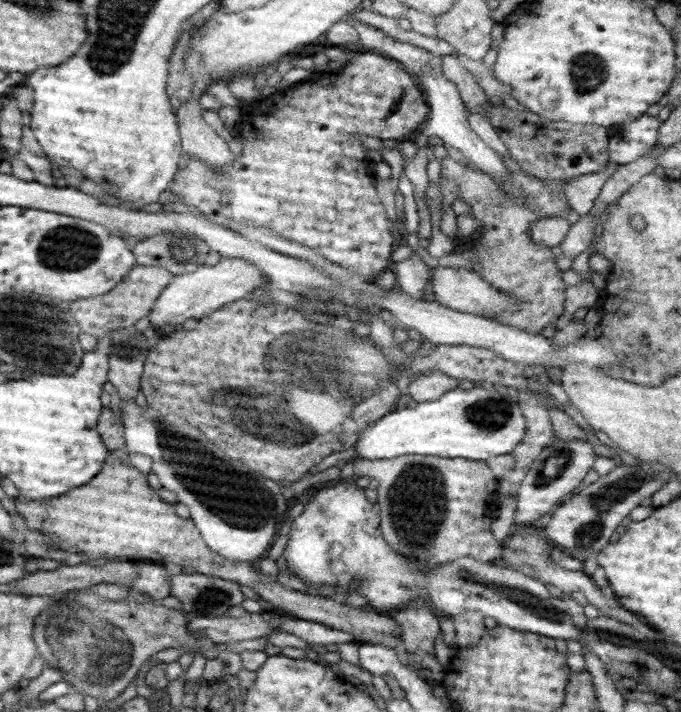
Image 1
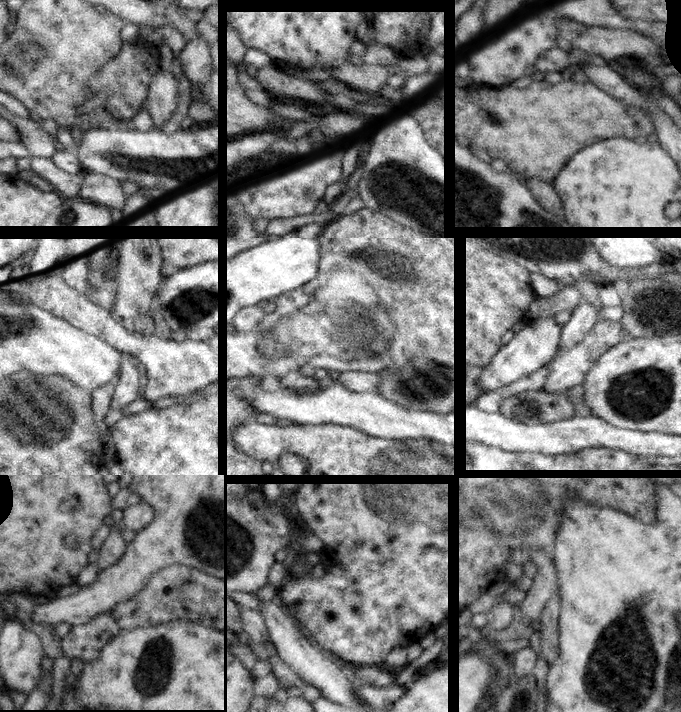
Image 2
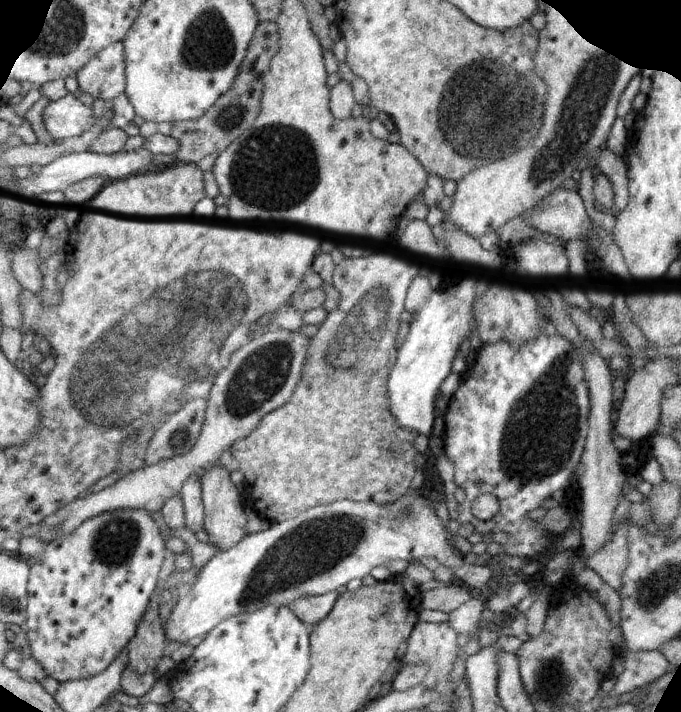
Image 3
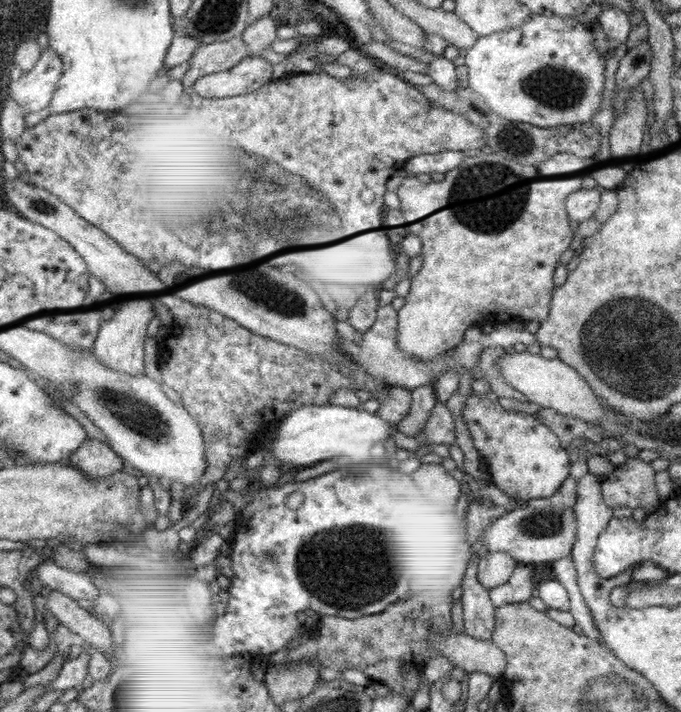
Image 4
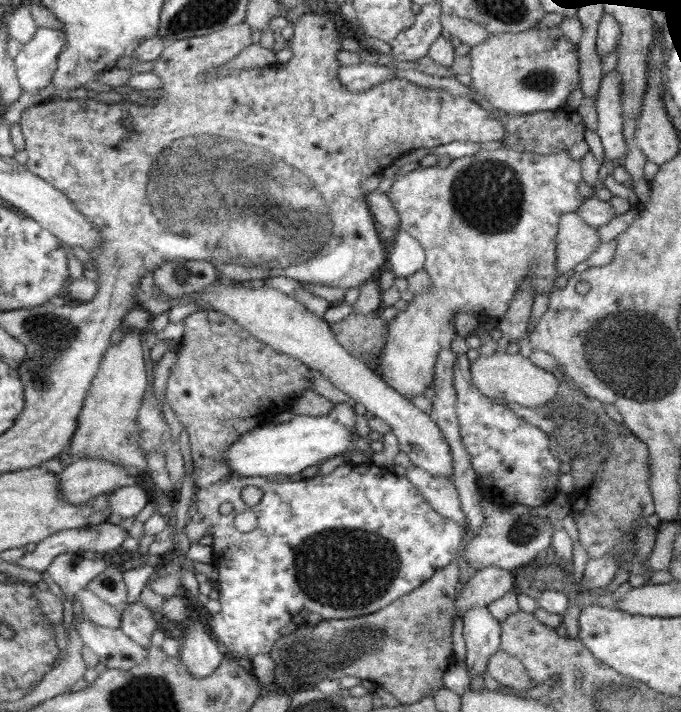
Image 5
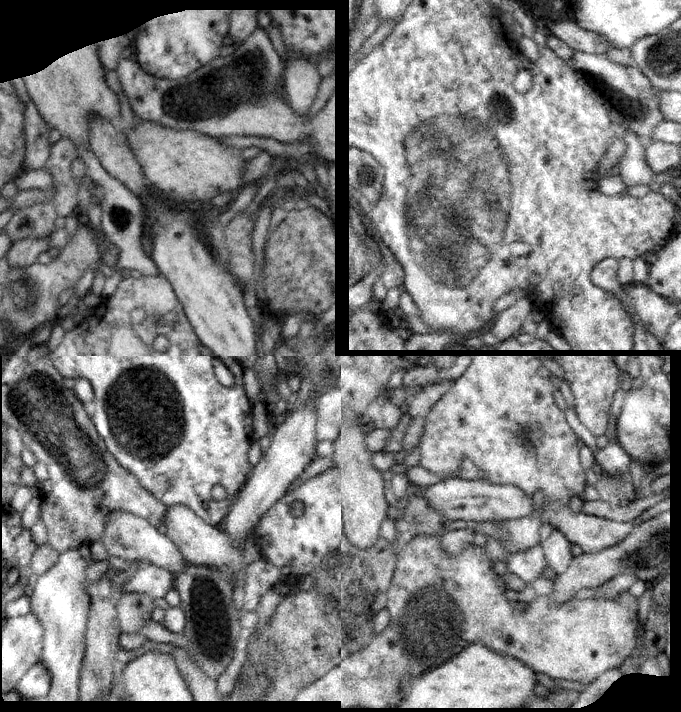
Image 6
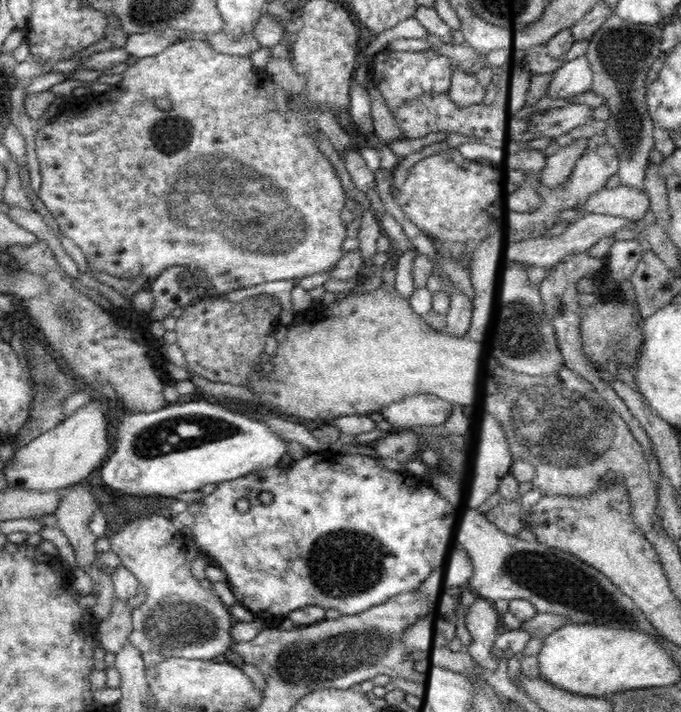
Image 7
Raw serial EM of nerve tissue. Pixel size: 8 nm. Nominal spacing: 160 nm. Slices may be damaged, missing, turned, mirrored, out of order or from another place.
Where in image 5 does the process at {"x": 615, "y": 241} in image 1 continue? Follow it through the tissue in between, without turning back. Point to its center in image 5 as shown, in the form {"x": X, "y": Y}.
{"x": 620, "y": 342}

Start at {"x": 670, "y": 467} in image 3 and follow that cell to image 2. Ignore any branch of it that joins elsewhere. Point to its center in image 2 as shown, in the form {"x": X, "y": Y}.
{"x": 195, "y": 59}

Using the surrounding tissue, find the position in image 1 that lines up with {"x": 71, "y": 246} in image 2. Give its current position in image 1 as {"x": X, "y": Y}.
{"x": 576, "y": 526}

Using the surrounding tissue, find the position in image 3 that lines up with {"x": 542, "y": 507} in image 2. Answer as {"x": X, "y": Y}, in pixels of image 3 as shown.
{"x": 93, "y": 397}

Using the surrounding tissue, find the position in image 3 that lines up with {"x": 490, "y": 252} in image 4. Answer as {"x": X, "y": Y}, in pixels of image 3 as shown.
{"x": 329, "y": 198}

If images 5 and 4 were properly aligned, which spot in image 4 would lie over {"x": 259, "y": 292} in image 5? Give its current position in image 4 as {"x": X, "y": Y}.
{"x": 256, "y": 280}

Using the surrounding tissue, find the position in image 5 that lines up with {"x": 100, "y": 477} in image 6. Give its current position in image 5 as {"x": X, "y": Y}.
{"x": 383, "y": 628}

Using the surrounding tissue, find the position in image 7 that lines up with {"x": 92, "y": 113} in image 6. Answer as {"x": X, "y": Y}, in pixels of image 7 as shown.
{"x": 25, "y": 498}

